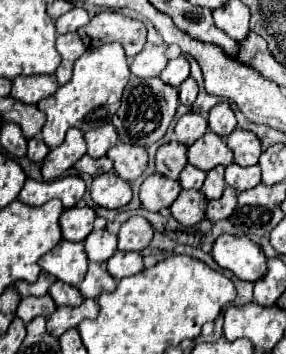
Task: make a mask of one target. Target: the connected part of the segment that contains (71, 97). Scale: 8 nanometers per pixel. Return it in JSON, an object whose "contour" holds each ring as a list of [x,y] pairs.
{"contour":[[[106,43],[94,49],[86,49],[74,63],[72,81],[62,85],[50,97],[50,101],[42,99],[38,103],[38,107],[46,113],[46,123],[42,127],[44,143],[52,149],[64,141],[64,135],[70,127],[76,127],[86,133],[88,129],[96,129],[104,123],[110,123],[116,109],[120,107],[120,99],[128,83],[128,77],[130,69],[120,43]]]}

